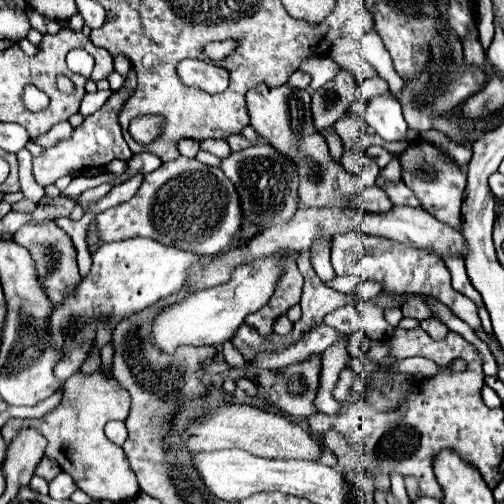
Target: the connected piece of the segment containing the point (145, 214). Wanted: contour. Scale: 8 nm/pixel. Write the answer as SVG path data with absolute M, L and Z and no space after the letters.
M178 156L174 162L146 174L132 200L98 214L96 222L102 242L146 236L206 256L230 248L230 240L234 240L234 232L242 224L242 210L238 208L234 184L226 180L220 168Z

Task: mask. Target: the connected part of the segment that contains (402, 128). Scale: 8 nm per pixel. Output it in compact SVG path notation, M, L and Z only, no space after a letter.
M382 94L368 100L366 124L376 130L386 142L398 142L406 136L406 120L402 116L402 106L390 94Z

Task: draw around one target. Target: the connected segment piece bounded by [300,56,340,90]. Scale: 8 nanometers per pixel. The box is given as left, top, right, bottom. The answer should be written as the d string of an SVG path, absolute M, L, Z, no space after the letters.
M318 56L318 60L304 60L300 70L312 76L312 88L318 90L320 86L330 82L340 72L340 66L326 56Z

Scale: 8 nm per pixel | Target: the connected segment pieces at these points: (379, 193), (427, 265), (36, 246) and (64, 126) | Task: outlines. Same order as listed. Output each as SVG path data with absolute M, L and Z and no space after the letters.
M364 188L362 194L352 202L358 210L362 212L372 212L372 214L380 214L380 212L390 212L394 208L394 204L390 202L390 198L386 196L386 192L382 188Z
M358 230L336 234L332 240L332 266L336 276L358 276L362 280L372 280L382 284L384 292L390 294L426 294L442 304L446 304L460 320L464 320L470 328L480 328L480 316L476 304L456 292L452 288L451 275L443 260L438 256L430 256L430 252L418 252L418 248L406 248L394 240L386 240L380 236L370 236Z
M44 222L38 226L34 226L34 224L22 226L14 234L14 240L22 246L30 246L30 254L32 254L32 260L36 262L36 270L42 280L42 286L46 288L46 292L54 304L62 304L62 300L80 282L80 274L78 274L78 266L76 266L76 248L72 244L70 236L64 230L60 230L54 222Z
M62 122L62 124L56 124L46 136L38 136L32 142L40 144L42 148L50 148L50 146L56 146L60 140L70 138L70 134L72 134L72 126L68 122Z

